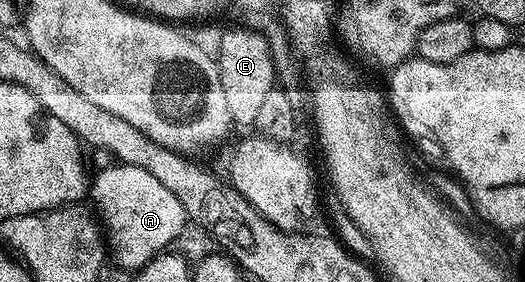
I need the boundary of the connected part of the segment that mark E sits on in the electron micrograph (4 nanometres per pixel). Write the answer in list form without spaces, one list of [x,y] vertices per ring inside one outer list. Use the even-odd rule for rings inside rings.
[[[235,26],[232,27],[232,32],[227,32],[223,37],[219,40],[219,56],[217,52],[217,63],[219,66],[219,77],[221,78],[221,90],[225,90],[225,106],[229,106],[229,114],[231,115],[231,123],[232,125],[238,126],[239,124],[243,128],[250,129],[252,125],[254,125],[255,119],[257,118],[257,113],[261,111],[261,105],[265,103],[265,94],[269,94],[271,89],[276,87],[277,79],[275,72],[275,64],[272,60],[271,49],[269,47],[268,41],[264,39],[260,33],[252,30],[248,30],[243,26]]]

